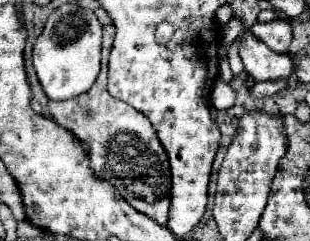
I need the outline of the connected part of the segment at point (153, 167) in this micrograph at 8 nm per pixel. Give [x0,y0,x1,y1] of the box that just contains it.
[47,25,171,225]

